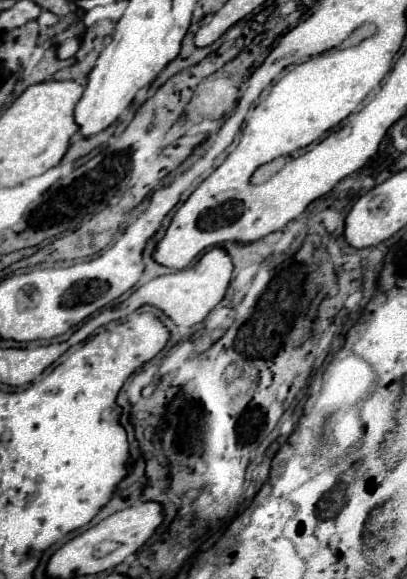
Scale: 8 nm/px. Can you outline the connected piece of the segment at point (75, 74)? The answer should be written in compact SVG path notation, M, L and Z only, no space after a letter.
M83 60L79 64L75 64L75 66L69 66L65 70L59 70L53 78L57 78L57 80L77 80L77 82L85 84L89 70L91 70L91 62L89 60Z

